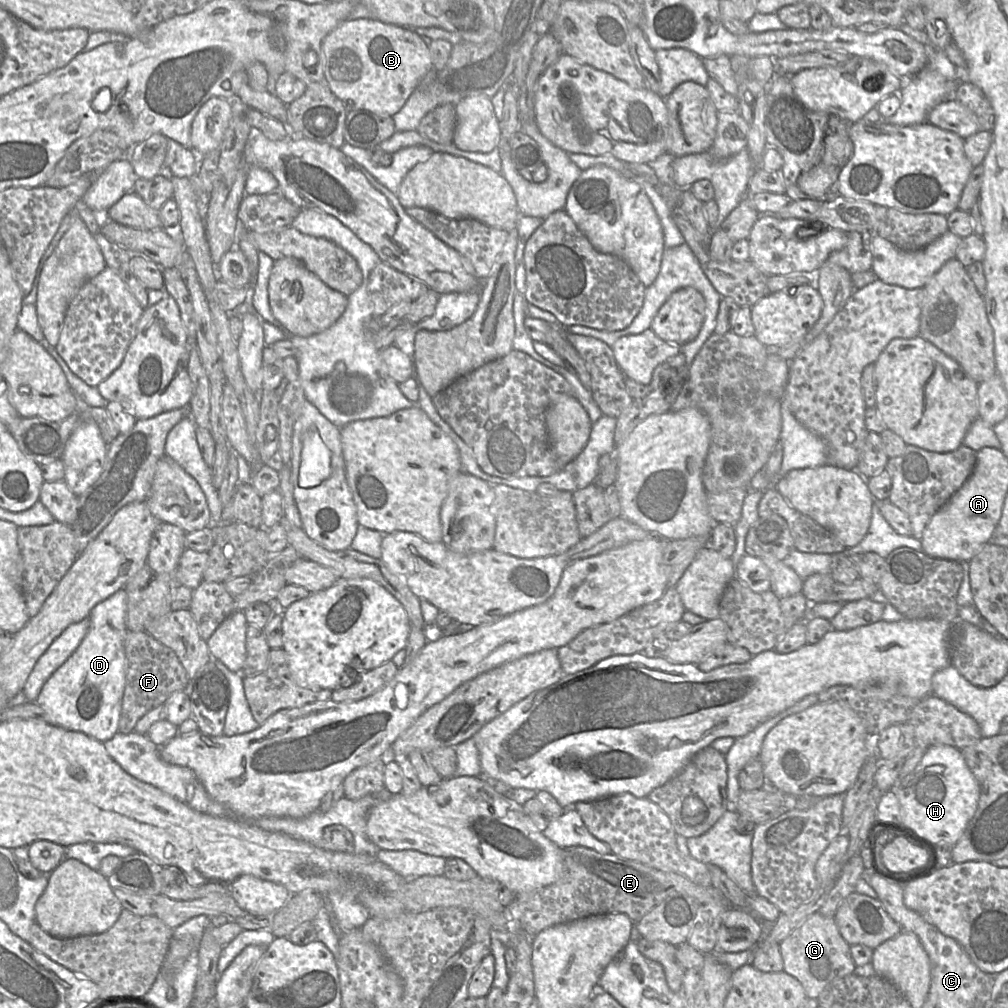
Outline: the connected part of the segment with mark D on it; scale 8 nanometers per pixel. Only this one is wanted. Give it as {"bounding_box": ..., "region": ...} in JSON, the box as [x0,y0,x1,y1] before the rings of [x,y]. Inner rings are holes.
{"bounding_box":[35,588,127,743],"region":[[[124,588],[91,610],[86,636],[75,652],[45,682],[35,700],[52,716],[53,724],[83,732],[102,743],[119,731],[126,685],[126,614],[127,593]]]}

